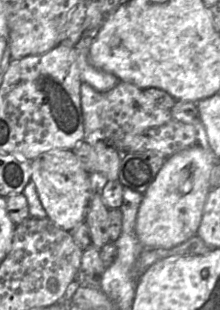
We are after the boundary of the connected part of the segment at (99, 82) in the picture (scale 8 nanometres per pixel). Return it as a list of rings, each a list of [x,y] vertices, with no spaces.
[[[82,36],[75,46],[77,48],[77,64],[81,83],[85,82],[98,92],[106,93],[114,88],[120,80],[112,73],[103,71],[92,65],[89,59],[89,47],[92,41],[93,37],[84,38]]]

